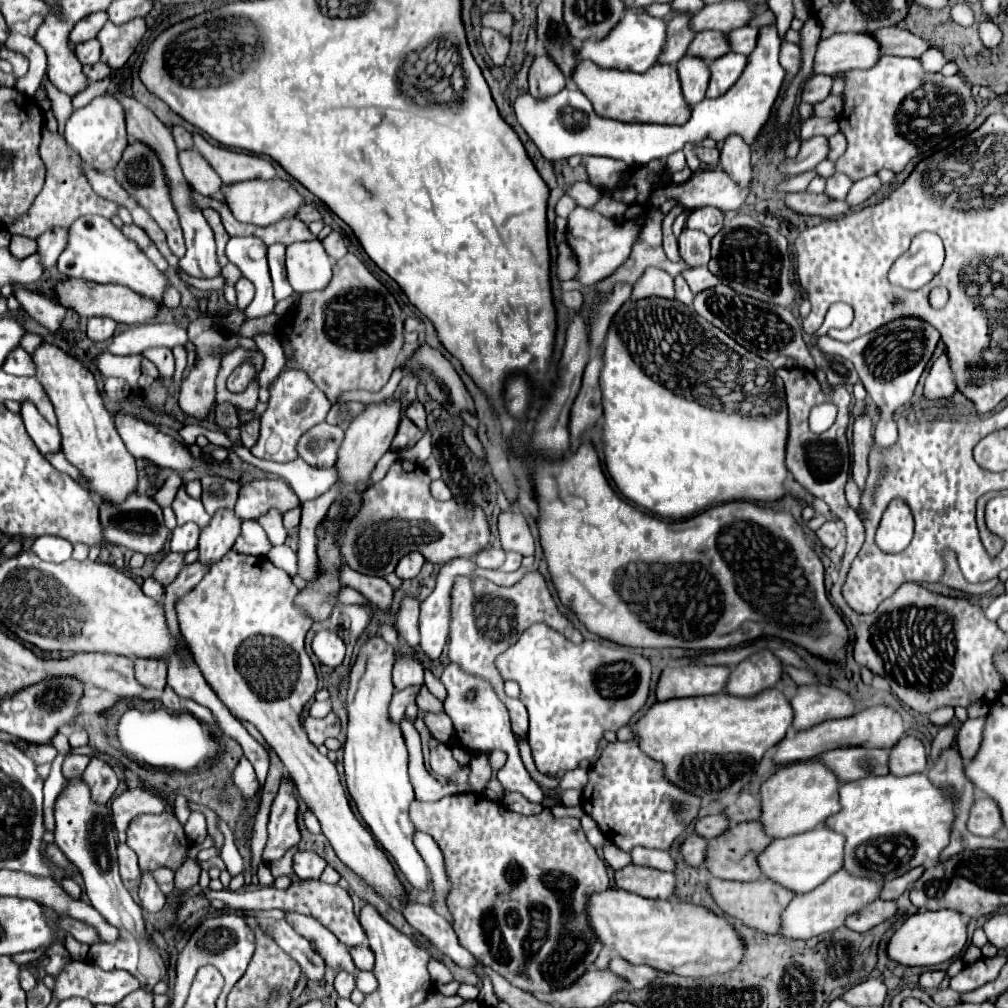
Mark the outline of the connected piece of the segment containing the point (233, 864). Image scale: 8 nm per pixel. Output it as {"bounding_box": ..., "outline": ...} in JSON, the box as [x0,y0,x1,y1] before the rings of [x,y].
{"bounding_box":[217,820,243,877],"outline":[[[219,820],[217,825],[225,838],[220,857],[224,861],[231,877],[235,877],[243,870],[243,858],[235,845],[233,833],[228,825],[223,820]]]}

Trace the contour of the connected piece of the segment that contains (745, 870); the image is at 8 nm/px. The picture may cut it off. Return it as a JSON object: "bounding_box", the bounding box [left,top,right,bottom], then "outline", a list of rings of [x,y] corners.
{"bounding_box":[707,822,773,882],"outline":[[[747,822],[747,824],[731,826],[731,832],[725,832],[723,836],[709,840],[709,850],[707,850],[709,872],[713,872],[713,876],[721,880],[737,880],[737,882],[751,882],[751,880],[765,878],[765,874],[759,868],[757,856],[771,844],[771,840],[773,838],[765,832],[761,822]]]}

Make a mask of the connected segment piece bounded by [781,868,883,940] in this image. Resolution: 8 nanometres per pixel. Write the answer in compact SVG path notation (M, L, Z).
M843 868L843 870L835 872L827 882L817 886L815 890L807 892L807 894L799 894L799 896L795 896L795 900L791 900L791 904L783 912L781 936L807 940L813 936L833 932L841 926L845 926L845 920L849 918L849 914L855 914L861 908L865 908L867 904L879 900L881 888L883 886L879 882L865 878L865 876L853 876Z

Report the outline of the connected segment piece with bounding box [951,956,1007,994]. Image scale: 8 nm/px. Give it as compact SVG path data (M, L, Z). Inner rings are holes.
M995 956L995 958L981 958L969 966L963 968L955 978L951 978L951 988L957 992L973 992L981 988L983 984L995 980L1005 966L1007 956Z

